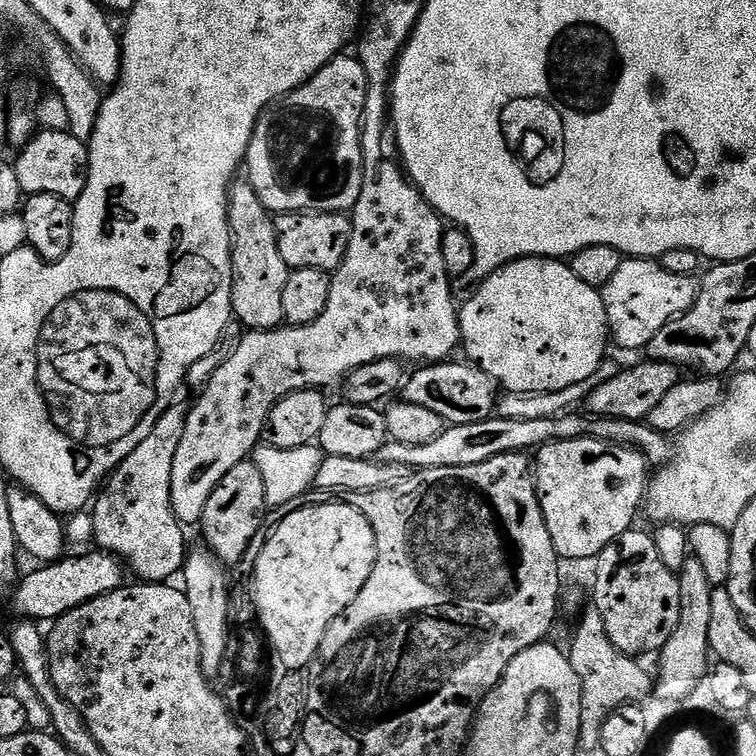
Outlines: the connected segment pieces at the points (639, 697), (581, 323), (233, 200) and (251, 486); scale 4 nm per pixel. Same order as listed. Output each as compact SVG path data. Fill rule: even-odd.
M592 606L580 620L576 628L576 637L572 640L570 659L574 674L582 682L582 722L580 723L581 745L592 746L600 743L600 725L615 708L623 704L640 704L654 692L654 680L643 668L639 659L622 654L612 645L602 622L602 614Z
M531 256L525 260L515 260L513 264L506 265L505 268L498 269L489 280L483 281L477 287L474 298L466 301L459 309L460 314L460 339L462 341L462 352L465 352L467 359L475 367L478 367L487 374L491 380L505 393L546 393L564 390L568 386L573 386L576 382L583 382L590 378L598 370L606 359L608 344L610 348L610 333L608 330L608 319L606 318L606 306L601 289L594 286L586 286L586 282L581 282L578 274L563 259L545 258L543 256Z
M237 178L228 187L228 221L232 231L232 314L241 320L245 329L253 332L265 332L281 327L285 323L282 310L282 293L286 287L286 278L290 271L288 263L282 259L282 250L278 250L278 234L273 213L262 206L262 198L254 194L254 186L247 179Z
M249 458L238 462L226 478L210 494L210 502L206 502L202 529L204 540L209 552L225 566L236 564L248 552L252 539L260 532L264 524L264 515L270 509L266 502L266 486L262 483L262 470L258 470L255 459Z

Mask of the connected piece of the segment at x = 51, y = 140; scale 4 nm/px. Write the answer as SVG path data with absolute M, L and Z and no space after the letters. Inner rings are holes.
M45 128L19 149L20 157L14 160L18 174L18 186L25 197L40 194L57 195L75 202L82 190L86 190L88 177L88 145L71 130L59 132Z

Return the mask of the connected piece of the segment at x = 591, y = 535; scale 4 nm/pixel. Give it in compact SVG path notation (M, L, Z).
M584 436L581 440L559 440L546 444L534 456L536 497L540 499L550 542L561 559L596 559L614 538L626 534L633 527L640 503L650 488L650 465L641 452L623 448L605 440Z

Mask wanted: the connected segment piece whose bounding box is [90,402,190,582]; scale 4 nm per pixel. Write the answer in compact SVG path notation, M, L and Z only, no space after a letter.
M173 404L158 418L158 426L112 471L90 508L95 547L116 557L136 575L133 577L144 582L171 581L171 576L183 569L190 551L189 545L184 545L185 529L174 514L170 498L174 454L178 454L178 442L182 442L188 421L188 408L182 404Z

